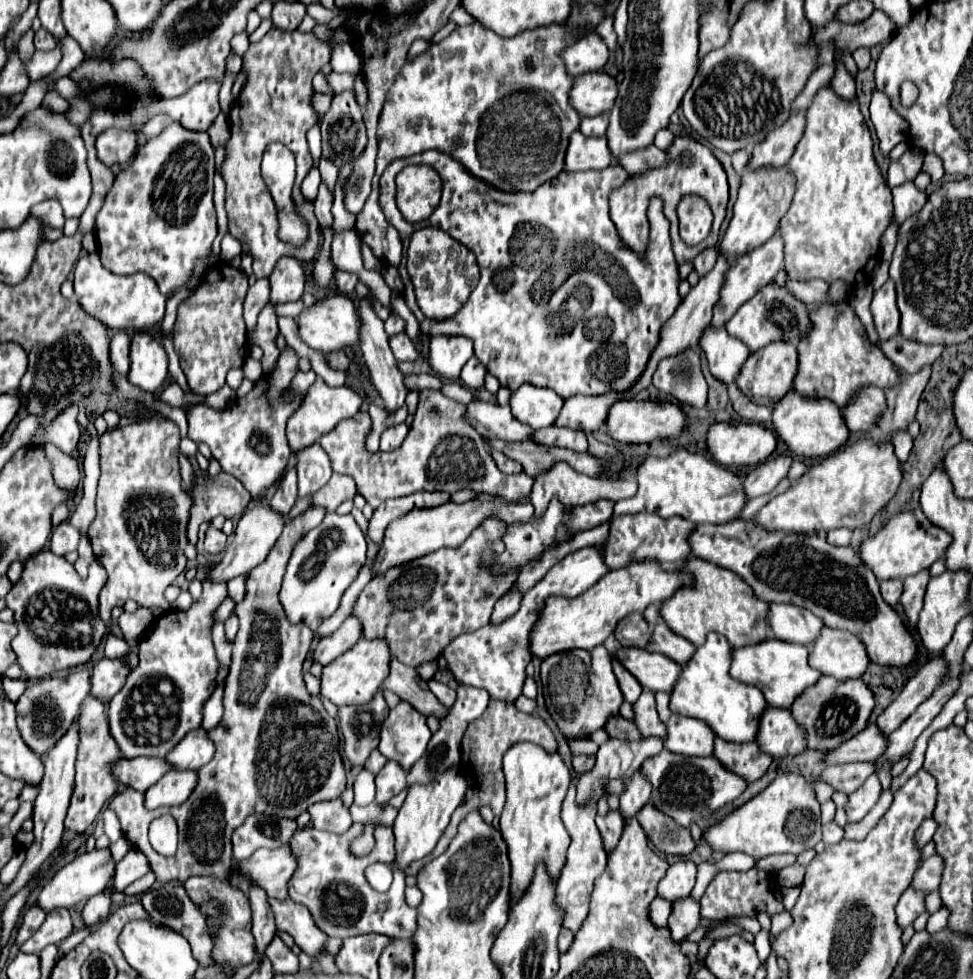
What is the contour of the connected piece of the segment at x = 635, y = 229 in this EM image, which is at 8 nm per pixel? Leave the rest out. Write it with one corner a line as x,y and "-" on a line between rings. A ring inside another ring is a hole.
677,137
675,143
669,147
667,153
673,159
667,169
651,169
651,173
647,173
647,177
633,177
623,187
619,187
619,189
615,189
611,193
611,197
609,197
611,221
615,223
615,227
619,231
619,237
623,239
623,243
643,255
643,249
646,249
649,239
647,208
651,197
661,197
669,205
669,209
677,209
681,197
685,197
685,195
697,195
697,197
705,199
709,203
711,213
713,213
711,231
709,231
709,235
707,235
707,239
703,243
699,243
695,247
687,247
687,257
681,257
685,253
677,253
679,255
677,261
683,263
683,261
693,261
697,253
701,253
703,249
707,249
707,247
711,247
711,245
717,243
719,227
721,227
721,221
725,219
725,209
727,209
727,199
729,199
729,187
727,187
727,175
725,175
721,163
715,159
715,155
711,153
711,149
707,149
699,141
693,141
693,139
687,139
687,137
-
681,155
689,157
687,165
679,163
677,157
681,157

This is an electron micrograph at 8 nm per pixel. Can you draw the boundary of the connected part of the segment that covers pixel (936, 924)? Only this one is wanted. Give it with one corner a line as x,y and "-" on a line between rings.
941,907
937,913
933,913
927,921
927,931
929,933
935,933
939,929
943,929
947,925
947,917
949,917
949,911
945,907

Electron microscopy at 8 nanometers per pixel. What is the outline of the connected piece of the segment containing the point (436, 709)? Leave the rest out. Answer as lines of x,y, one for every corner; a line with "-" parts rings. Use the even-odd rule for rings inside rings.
397,659
391,661
391,673
383,685
385,685
385,689
399,695
403,701
409,701
425,717
433,715
439,721
443,721
449,713
449,707
445,707
441,701
437,701
437,697
429,691
427,683
417,675
417,671
403,665

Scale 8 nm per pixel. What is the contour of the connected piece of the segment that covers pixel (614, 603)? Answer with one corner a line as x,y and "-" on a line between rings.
655,561
631,563
623,569
609,571
591,589
577,597
547,597
543,611
529,635
529,651
539,659
569,651
569,649
593,649
601,645
613,631
619,619
633,611
643,611
651,603
661,603
671,597
679,587
689,585
691,577
677,571
665,571

